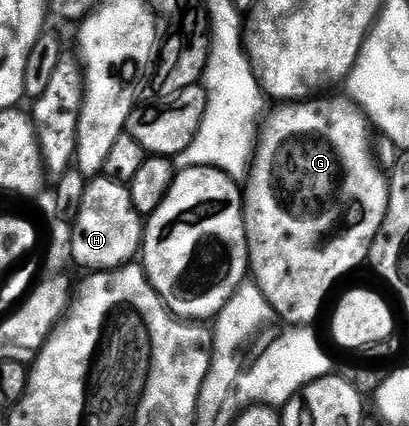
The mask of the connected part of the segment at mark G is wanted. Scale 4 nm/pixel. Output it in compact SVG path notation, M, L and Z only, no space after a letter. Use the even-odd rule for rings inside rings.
M316 96L311 100L297 100L294 102L284 102L283 104L277 105L280 106L276 111L273 112L272 115L269 116L268 119L265 117L263 119L262 125L258 130L258 141L255 144L255 153L254 160L250 166L250 176L253 176L252 179L249 177L247 179L248 187L245 185L243 187L242 193L244 196L244 227L246 228L246 236L248 237L248 264L250 267L250 278L254 285L257 286L258 289L262 292L262 296L266 299L269 304L274 308L274 312L280 315L283 321L294 325L294 326L307 326L311 327L313 325L312 321L315 320L316 317L320 314L320 309L324 306L324 301L328 298L328 293L332 290L332 285L335 284L336 281L339 280L343 274L348 274L351 270L356 270L360 265L367 263L369 261L371 252L372 252L372 242L378 236L378 232L382 228L382 220L386 220L386 212L388 211L388 179L389 175L387 173L384 174L380 171L380 166L376 163L376 158L372 155L372 134L373 131L370 129L370 123L368 121L367 114L364 113L363 110L360 109L359 106L356 105L355 102L352 101L351 98L347 96L341 96L341 98L320 98L324 96ZM266 162L266 176L264 178L264 186L262 186L262 182L260 180L262 176L262 166L261 164Z

